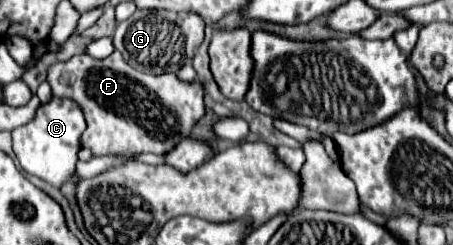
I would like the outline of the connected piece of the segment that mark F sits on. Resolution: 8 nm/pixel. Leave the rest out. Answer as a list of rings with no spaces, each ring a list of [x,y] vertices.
[[[116,50],[112,56],[98,60],[90,54],[72,56],[66,62],[56,62],[48,68],[48,82],[52,86],[52,92],[56,98],[70,98],[84,108],[84,118],[88,128],[82,134],[82,146],[90,148],[94,156],[102,154],[142,154],[142,152],[154,152],[164,154],[172,150],[180,140],[184,140],[192,126],[204,116],[204,90],[198,82],[180,82],[174,74],[144,74],[134,70],[122,54]]]

